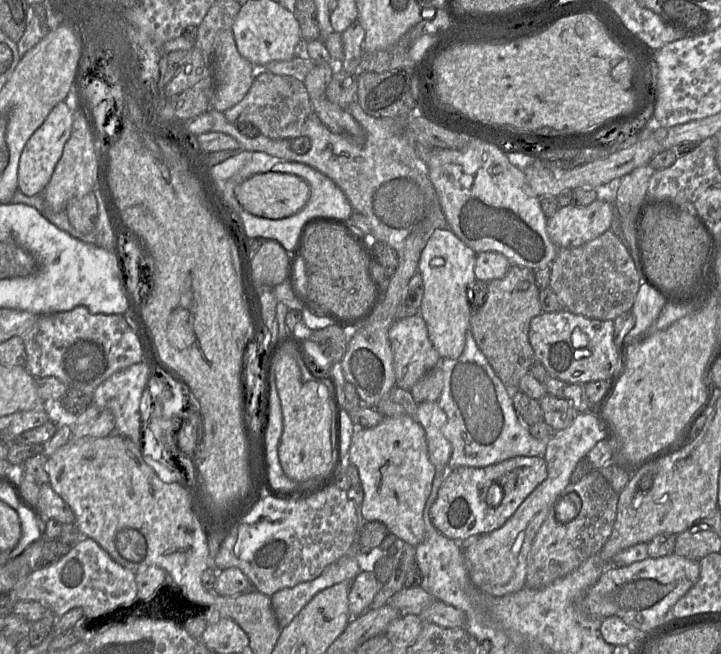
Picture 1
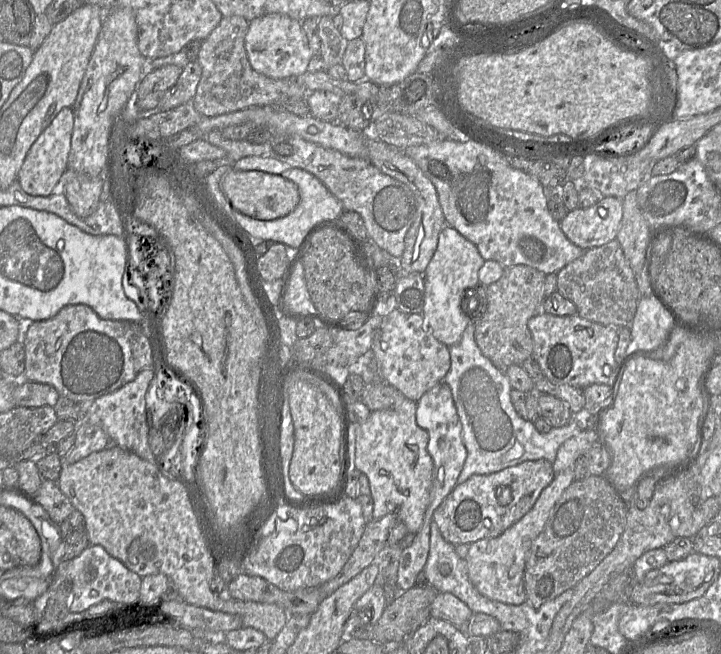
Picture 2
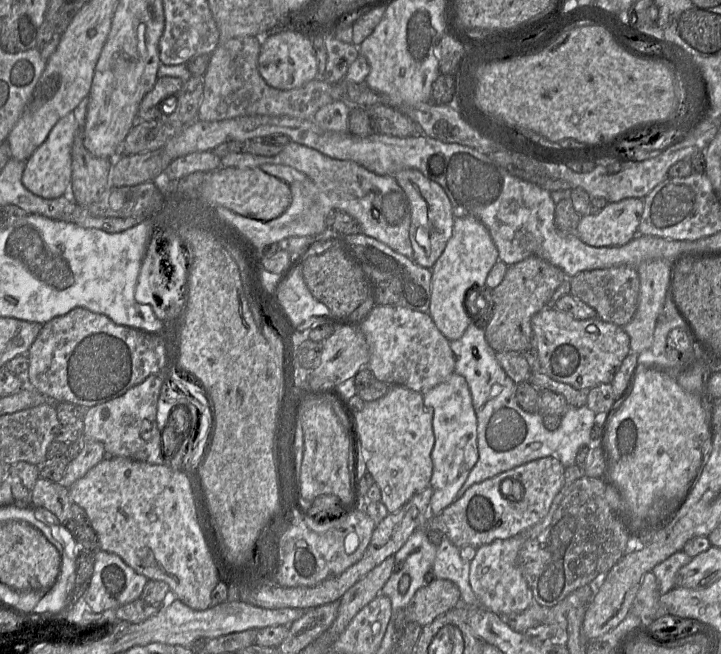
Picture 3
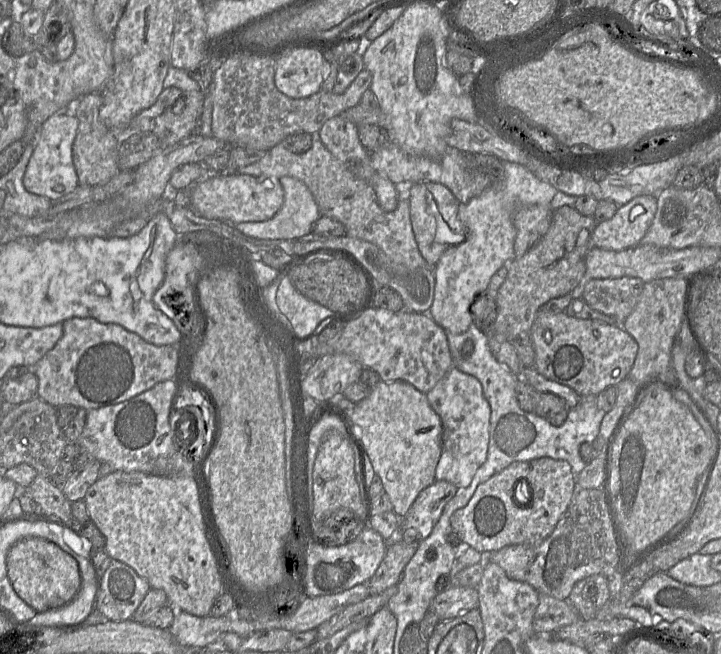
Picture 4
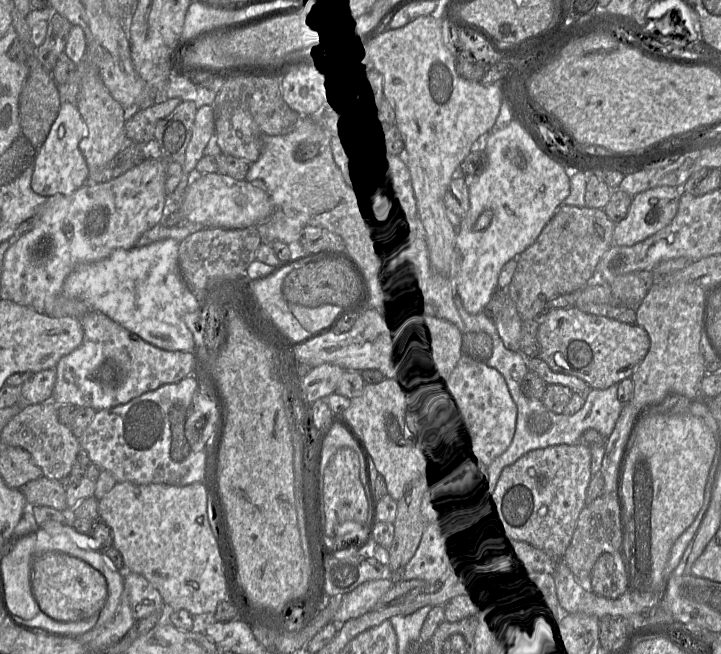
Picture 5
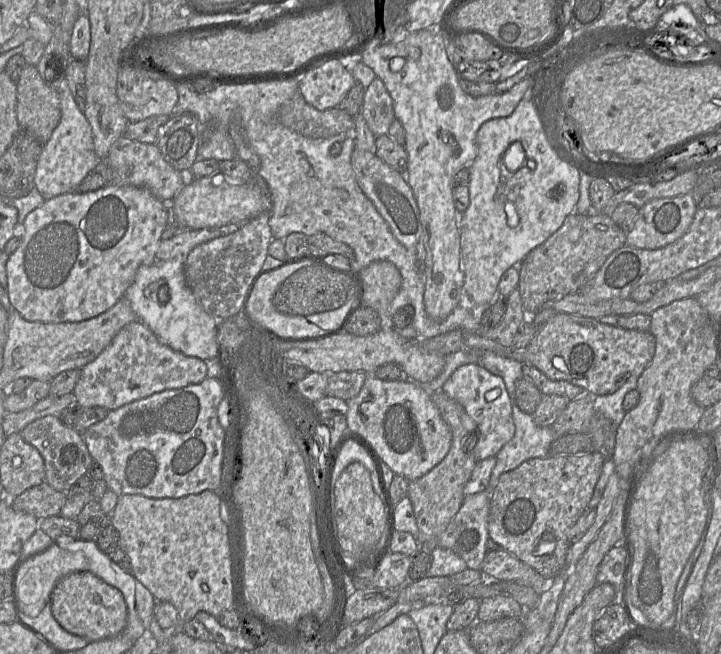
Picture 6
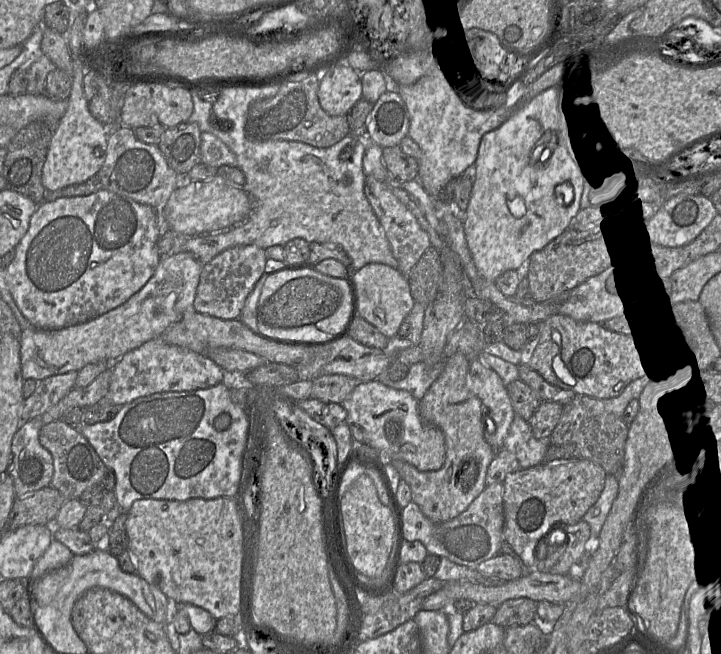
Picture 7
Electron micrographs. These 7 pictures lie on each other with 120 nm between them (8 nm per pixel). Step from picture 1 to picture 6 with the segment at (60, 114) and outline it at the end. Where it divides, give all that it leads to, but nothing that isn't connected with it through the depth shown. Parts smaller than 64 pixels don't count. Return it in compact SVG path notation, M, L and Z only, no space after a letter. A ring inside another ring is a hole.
M66 79L58 92L61 108L60 122L45 144L35 173L35 188L45 200L74 192L100 162L94 148L91 125L78 107Z

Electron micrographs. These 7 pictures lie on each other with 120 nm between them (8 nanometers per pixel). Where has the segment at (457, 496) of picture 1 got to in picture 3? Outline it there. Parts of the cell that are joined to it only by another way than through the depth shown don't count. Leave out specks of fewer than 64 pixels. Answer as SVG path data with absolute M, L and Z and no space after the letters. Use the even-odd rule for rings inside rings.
M554 457L539 458L513 469L502 472L492 478L472 485L464 494L445 508L440 514L432 516L427 521L427 533L439 530L449 541L458 548L490 544L496 540L510 538L540 522L549 512L555 496L560 492L565 483L565 467ZM517 484L523 490L522 497L518 499L509 496L511 485Z

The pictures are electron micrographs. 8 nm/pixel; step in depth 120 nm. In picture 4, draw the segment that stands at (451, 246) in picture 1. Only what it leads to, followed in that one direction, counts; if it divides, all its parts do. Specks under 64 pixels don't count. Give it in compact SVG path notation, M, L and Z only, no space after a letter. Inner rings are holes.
M502 162L502 174L497 176L480 195L466 203L459 204L458 218L466 227L466 238L459 245L445 250L434 267L435 291L433 303L428 314L447 333L454 335L465 332L474 320L474 313L479 314L479 306L487 295L487 288L492 276L503 265L508 265L515 258L514 241L516 230L513 214L518 207L526 205L549 205L558 190L551 184L538 179L526 167L514 162Z

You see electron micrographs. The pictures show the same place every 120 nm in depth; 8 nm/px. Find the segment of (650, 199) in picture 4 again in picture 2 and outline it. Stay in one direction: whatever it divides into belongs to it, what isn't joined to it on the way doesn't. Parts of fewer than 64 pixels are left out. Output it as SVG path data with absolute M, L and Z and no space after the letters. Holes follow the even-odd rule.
M603 197L591 207L569 211L559 224L574 245L588 250L616 239L622 217L622 199Z

